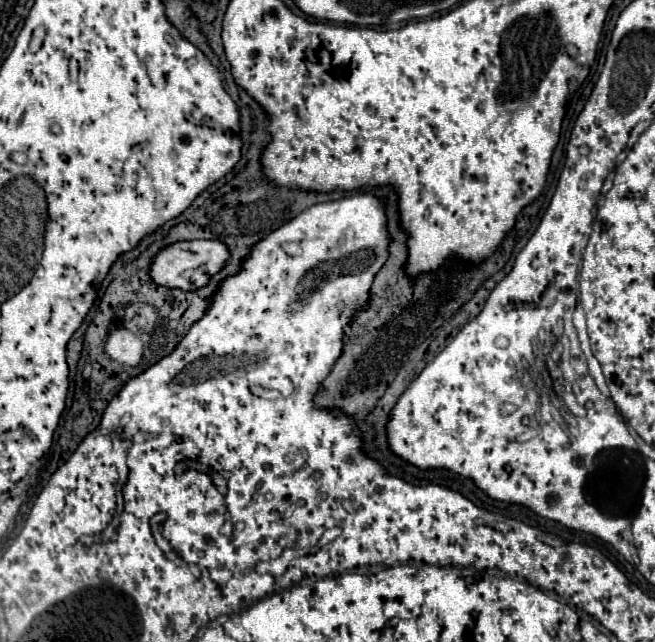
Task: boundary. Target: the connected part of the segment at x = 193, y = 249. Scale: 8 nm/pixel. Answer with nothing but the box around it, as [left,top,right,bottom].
[150,240,230,292]

